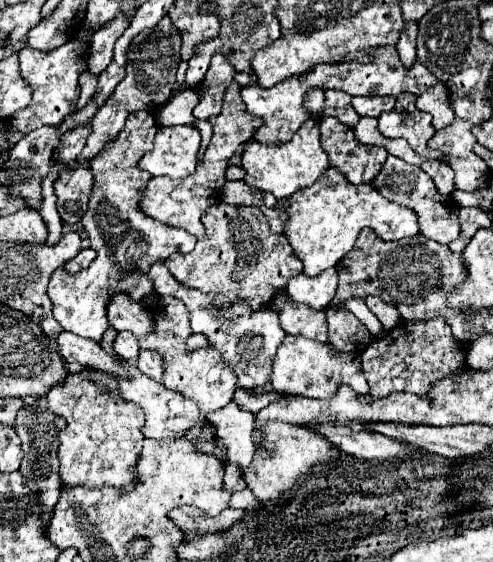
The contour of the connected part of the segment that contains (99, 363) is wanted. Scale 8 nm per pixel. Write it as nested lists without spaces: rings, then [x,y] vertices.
[[[61,331],[61,335],[57,335],[57,339],[53,339],[53,341],[59,349],[59,355],[67,363],[79,361],[85,367],[95,367],[99,371],[127,377],[127,371],[115,361],[115,357],[101,351],[99,343],[95,343],[93,339],[85,339],[85,337],[77,337],[69,331]]]

